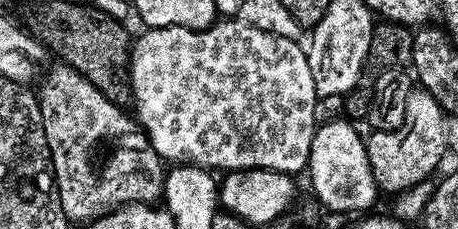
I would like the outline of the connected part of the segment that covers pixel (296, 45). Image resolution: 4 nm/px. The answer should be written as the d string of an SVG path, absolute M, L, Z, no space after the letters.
M226 17L221 21L215 21L202 31L193 31L187 27L151 27L143 32L139 39L137 36L133 40L130 48L132 111L138 124L150 138L150 146L156 149L156 153L161 155L163 160L189 161L203 169L219 167L219 172L222 173L255 169L295 173L294 171L302 171L307 166L316 124L320 119L317 115L320 96L316 93L316 84L312 82L312 69L308 69L306 47L299 40L289 40L288 37L282 37L276 32L265 32L264 29L254 28L250 24L243 23L238 17Z

